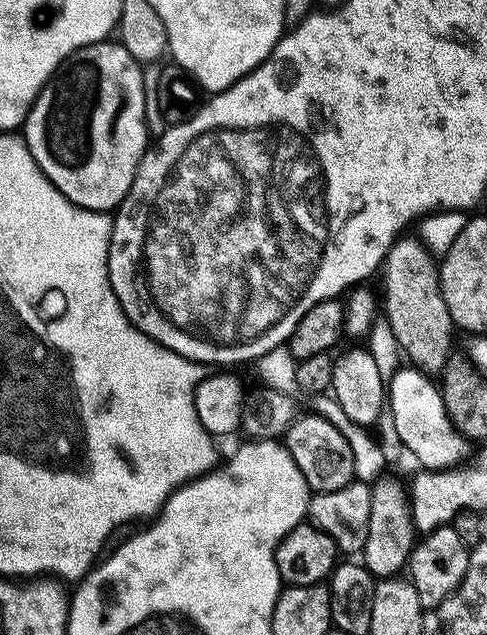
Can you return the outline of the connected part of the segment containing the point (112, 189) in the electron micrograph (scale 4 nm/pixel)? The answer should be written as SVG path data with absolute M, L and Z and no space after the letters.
M111 41L92 43L89 47L81 47L78 51L74 52L74 54L54 72L53 77L49 79L45 87L43 87L42 92L38 95L37 101L34 102L32 109L26 115L24 124L26 144L32 153L32 157L36 161L36 165L44 173L44 177L48 177L48 181L52 181L52 185L56 185L56 189L60 189L60 193L64 193L64 197L68 197L68 201L72 201L76 206L83 207L89 211L104 211L107 213L117 209L124 201L128 189L132 189L132 181L136 177L136 169L148 150L148 142L146 143L148 128L146 126L146 102L144 101L142 67L131 57L128 49L122 47L121 42L110 42Z

